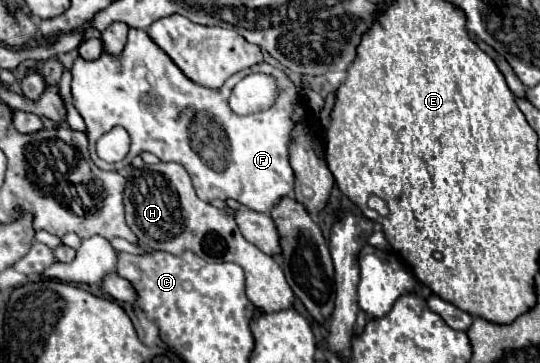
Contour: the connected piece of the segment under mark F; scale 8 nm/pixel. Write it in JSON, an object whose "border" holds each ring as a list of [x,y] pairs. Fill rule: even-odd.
{"border":[[[131,28],[127,44],[119,56],[103,52],[97,60],[77,58],[71,72],[73,106],[89,128],[91,160],[103,170],[109,170],[109,164],[97,158],[95,142],[111,128],[123,126],[131,136],[131,150],[125,160],[115,164],[117,168],[131,164],[139,152],[147,150],[161,162],[181,164],[189,172],[201,200],[211,202],[217,198],[233,198],[255,212],[269,212],[281,198],[293,198],[295,176],[289,166],[289,144],[295,128],[293,110],[297,106],[305,106],[305,118],[311,118],[315,154],[323,156],[321,130],[313,124],[313,114],[303,102],[299,86],[295,86],[283,70],[267,62],[233,74],[221,88],[205,88],[189,80],[145,30]],[[253,72],[275,76],[281,94],[267,112],[249,116],[233,114],[229,108],[229,94],[239,78]]]}

